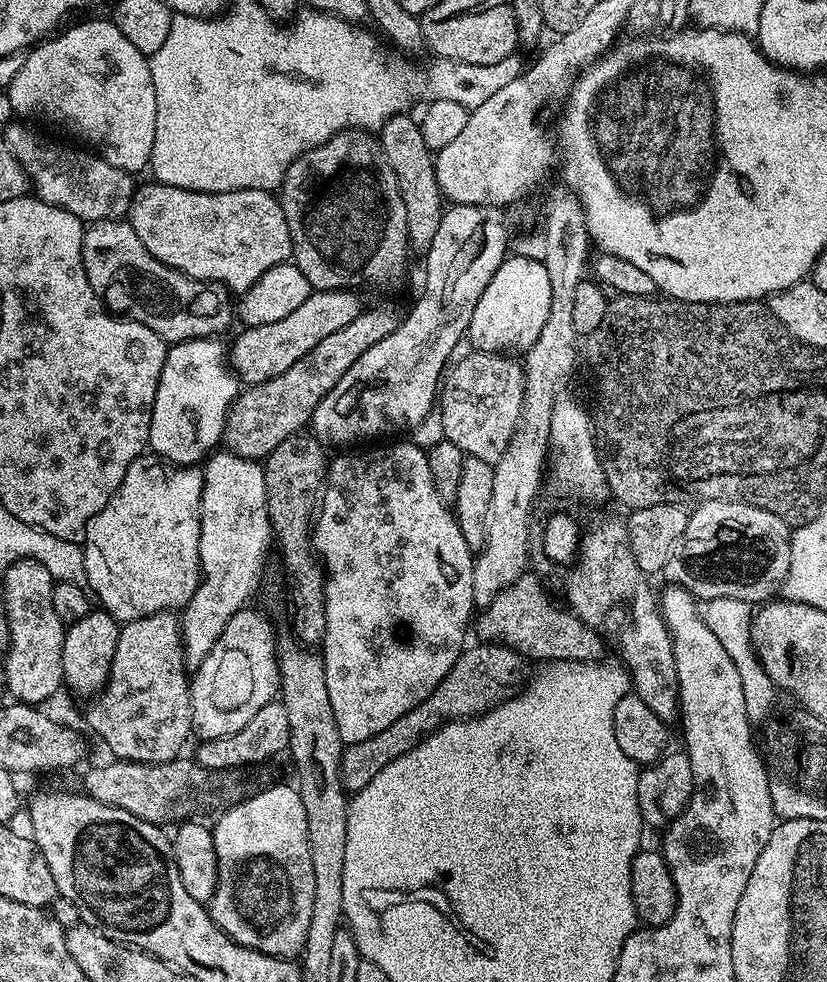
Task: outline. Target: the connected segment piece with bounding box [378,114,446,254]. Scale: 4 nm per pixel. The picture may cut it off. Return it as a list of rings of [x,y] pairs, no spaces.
[[[408,114],[390,117],[378,130],[378,139],[380,149],[386,154],[386,162],[390,162],[390,170],[394,170],[394,178],[398,178],[402,206],[406,206],[408,243],[415,251],[417,248],[420,254],[424,254],[430,242],[434,242],[434,234],[438,234],[438,226],[446,211],[446,201],[438,186],[433,149],[426,146],[419,123],[410,117]]]

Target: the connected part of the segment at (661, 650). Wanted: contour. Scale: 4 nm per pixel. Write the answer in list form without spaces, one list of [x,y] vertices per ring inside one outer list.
[[[649,587],[642,592],[637,591],[628,610],[630,618],[626,630],[620,636],[620,656],[629,675],[633,695],[645,702],[660,721],[673,723],[679,715],[678,674],[672,636],[660,616],[657,595]]]

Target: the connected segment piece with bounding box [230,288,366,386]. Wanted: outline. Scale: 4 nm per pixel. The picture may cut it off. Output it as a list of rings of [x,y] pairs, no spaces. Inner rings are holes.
[[[342,288],[313,290],[306,302],[298,310],[291,311],[286,318],[253,328],[245,327],[237,334],[236,341],[230,344],[232,371],[248,386],[278,378],[278,374],[290,370],[298,358],[310,354],[310,350],[314,350],[322,338],[342,330],[342,326],[350,326],[350,322],[358,318],[358,314],[366,307],[365,301],[360,301],[360,295],[359,291]]]

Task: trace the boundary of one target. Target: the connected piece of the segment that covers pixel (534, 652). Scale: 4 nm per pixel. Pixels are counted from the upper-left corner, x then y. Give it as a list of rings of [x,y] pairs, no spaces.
[[[525,574],[518,577],[506,590],[502,590],[475,617],[474,632],[481,641],[505,644],[519,652],[529,661],[551,662],[596,662],[601,659],[604,644],[600,641],[601,633],[595,628],[588,628],[563,603],[555,604],[548,597],[544,584],[536,576]]]

